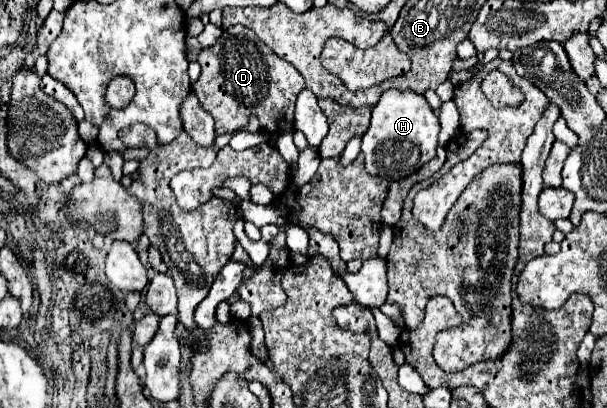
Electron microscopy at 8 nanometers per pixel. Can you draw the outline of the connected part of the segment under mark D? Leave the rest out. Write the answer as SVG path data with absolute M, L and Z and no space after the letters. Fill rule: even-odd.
M232 26L222 32L214 46L198 54L202 74L192 86L200 106L216 120L216 132L228 134L242 130L250 116L258 116L262 130L276 136L294 128L294 102L304 88L298 70L278 58L256 34L244 26Z

